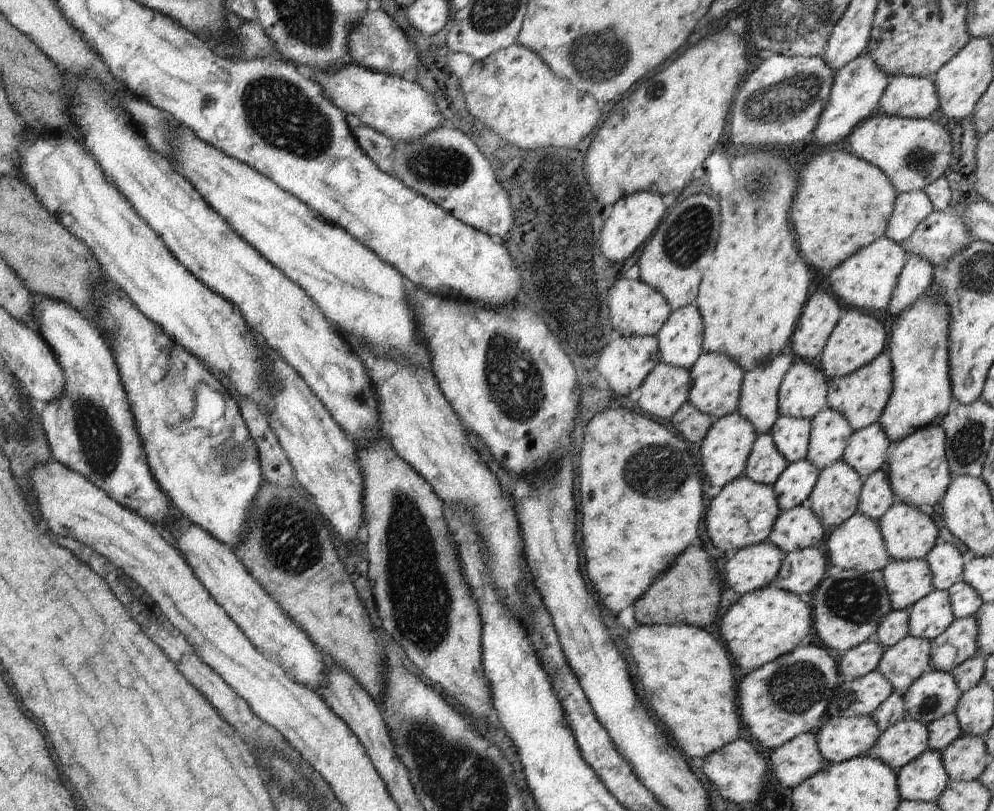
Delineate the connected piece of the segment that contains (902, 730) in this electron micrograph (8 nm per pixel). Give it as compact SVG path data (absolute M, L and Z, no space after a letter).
M906 718L882 731L867 756L882 760L894 770L900 770L929 749L928 738L926 725Z

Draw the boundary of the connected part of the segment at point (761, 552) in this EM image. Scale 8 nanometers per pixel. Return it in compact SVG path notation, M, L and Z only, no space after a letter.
M768 541L742 548L724 564L726 584L741 595L765 588L778 576L785 557Z

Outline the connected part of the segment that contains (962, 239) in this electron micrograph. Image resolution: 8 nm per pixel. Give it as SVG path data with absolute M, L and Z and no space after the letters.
M953 210L933 211L924 222L922 222L911 238L903 243L904 251L908 254L916 254L926 258L933 266L939 266L942 262L950 260L956 252L960 252L962 248L969 246L976 238L972 238L972 232L968 232L964 220L960 214Z

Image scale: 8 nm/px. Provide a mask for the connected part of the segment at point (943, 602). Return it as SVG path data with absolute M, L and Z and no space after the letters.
M948 590L933 591L909 610L908 635L923 640L934 641L955 620Z

